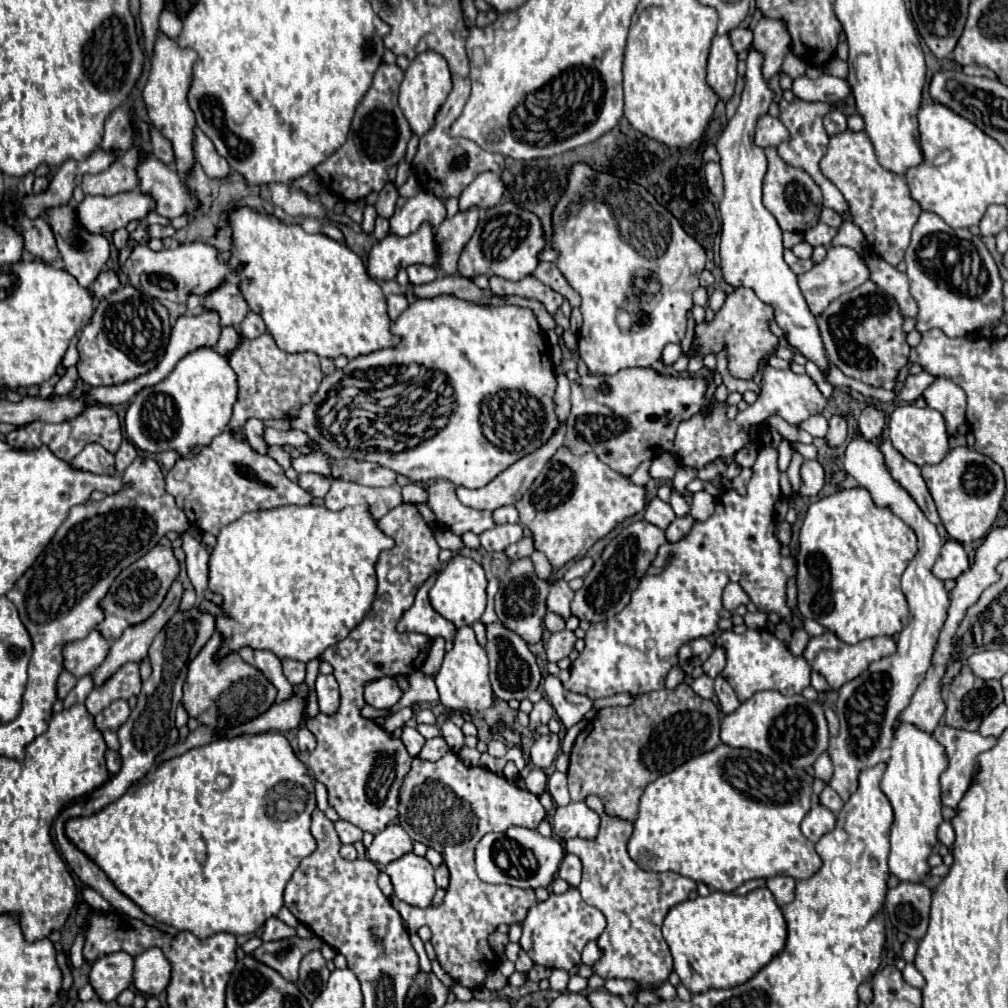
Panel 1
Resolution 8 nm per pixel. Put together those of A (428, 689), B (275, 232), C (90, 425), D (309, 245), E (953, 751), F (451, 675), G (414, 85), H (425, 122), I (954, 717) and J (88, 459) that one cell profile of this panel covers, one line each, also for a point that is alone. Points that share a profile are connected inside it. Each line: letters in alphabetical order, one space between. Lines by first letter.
A
B D
C
E
F
G H
I
J

